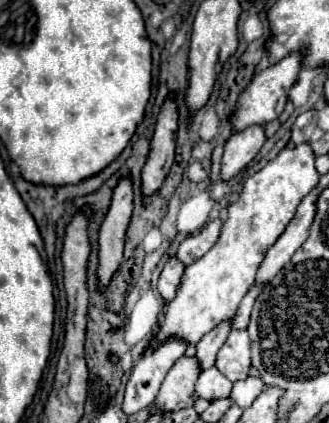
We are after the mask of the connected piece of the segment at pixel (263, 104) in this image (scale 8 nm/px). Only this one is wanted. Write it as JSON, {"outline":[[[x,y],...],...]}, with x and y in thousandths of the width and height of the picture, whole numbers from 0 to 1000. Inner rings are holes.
{"outline":[[[909,116],[909,121],[872,130],[848,149],[799,163],[793,173],[781,173],[769,182],[769,191],[757,196],[757,206],[726,225],[726,239],[720,239],[720,253],[714,253],[714,272],[708,272],[708,305],[714,310],[733,310],[733,305],[745,305],[757,296],[775,296],[775,291],[805,296],[805,291],[842,281],[860,267],[860,258],[866,258],[866,248],[878,239],[872,234],[878,215],[884,215],[884,206],[897,201],[897,191],[909,182],[921,135],[927,135],[927,121]]]}

